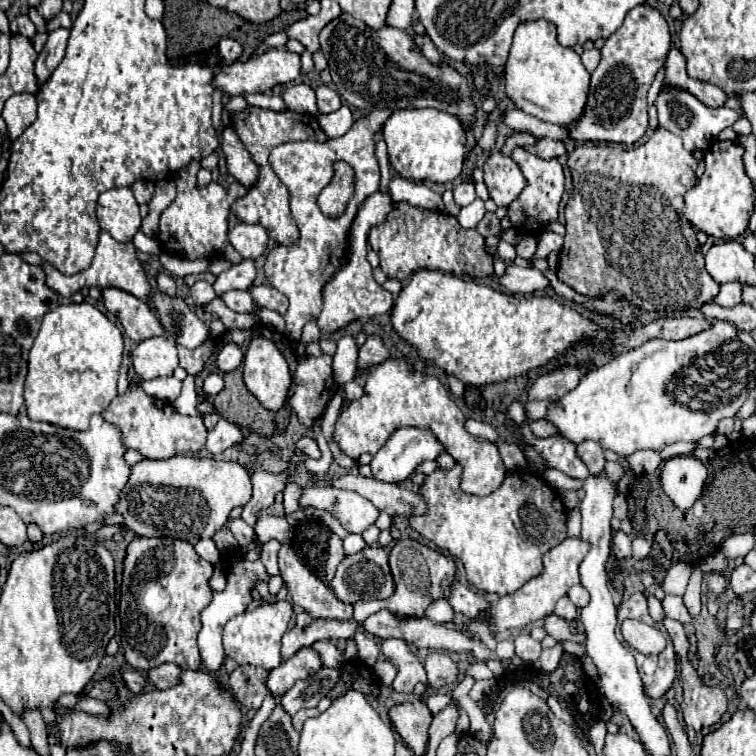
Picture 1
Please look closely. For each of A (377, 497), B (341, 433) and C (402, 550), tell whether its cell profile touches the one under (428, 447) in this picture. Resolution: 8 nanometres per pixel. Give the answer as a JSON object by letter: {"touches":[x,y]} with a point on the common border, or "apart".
{"A":{"touches":[384,481]},"B":{"touches":[414,426]},"C":"apart"}

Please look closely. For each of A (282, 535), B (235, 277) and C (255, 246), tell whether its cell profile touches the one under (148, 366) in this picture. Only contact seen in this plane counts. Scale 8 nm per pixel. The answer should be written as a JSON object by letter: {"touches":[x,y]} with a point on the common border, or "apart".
{"A":"apart","B":"apart","C":"apart"}

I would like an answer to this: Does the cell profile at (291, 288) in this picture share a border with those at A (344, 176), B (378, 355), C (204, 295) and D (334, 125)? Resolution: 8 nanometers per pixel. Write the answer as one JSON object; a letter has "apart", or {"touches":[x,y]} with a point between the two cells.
{"A":{"touches":[330,182]},"B":"apart","C":"apart","D":{"touches":[343,134]}}

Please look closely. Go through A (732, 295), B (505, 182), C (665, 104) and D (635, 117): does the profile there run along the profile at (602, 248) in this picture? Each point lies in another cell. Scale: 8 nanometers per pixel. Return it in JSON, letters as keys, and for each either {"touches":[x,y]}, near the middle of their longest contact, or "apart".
{"A":{"touches":[716,293]},"B":"apart","C":{"touches":[678,136]},"D":{"touches":[634,145]}}

